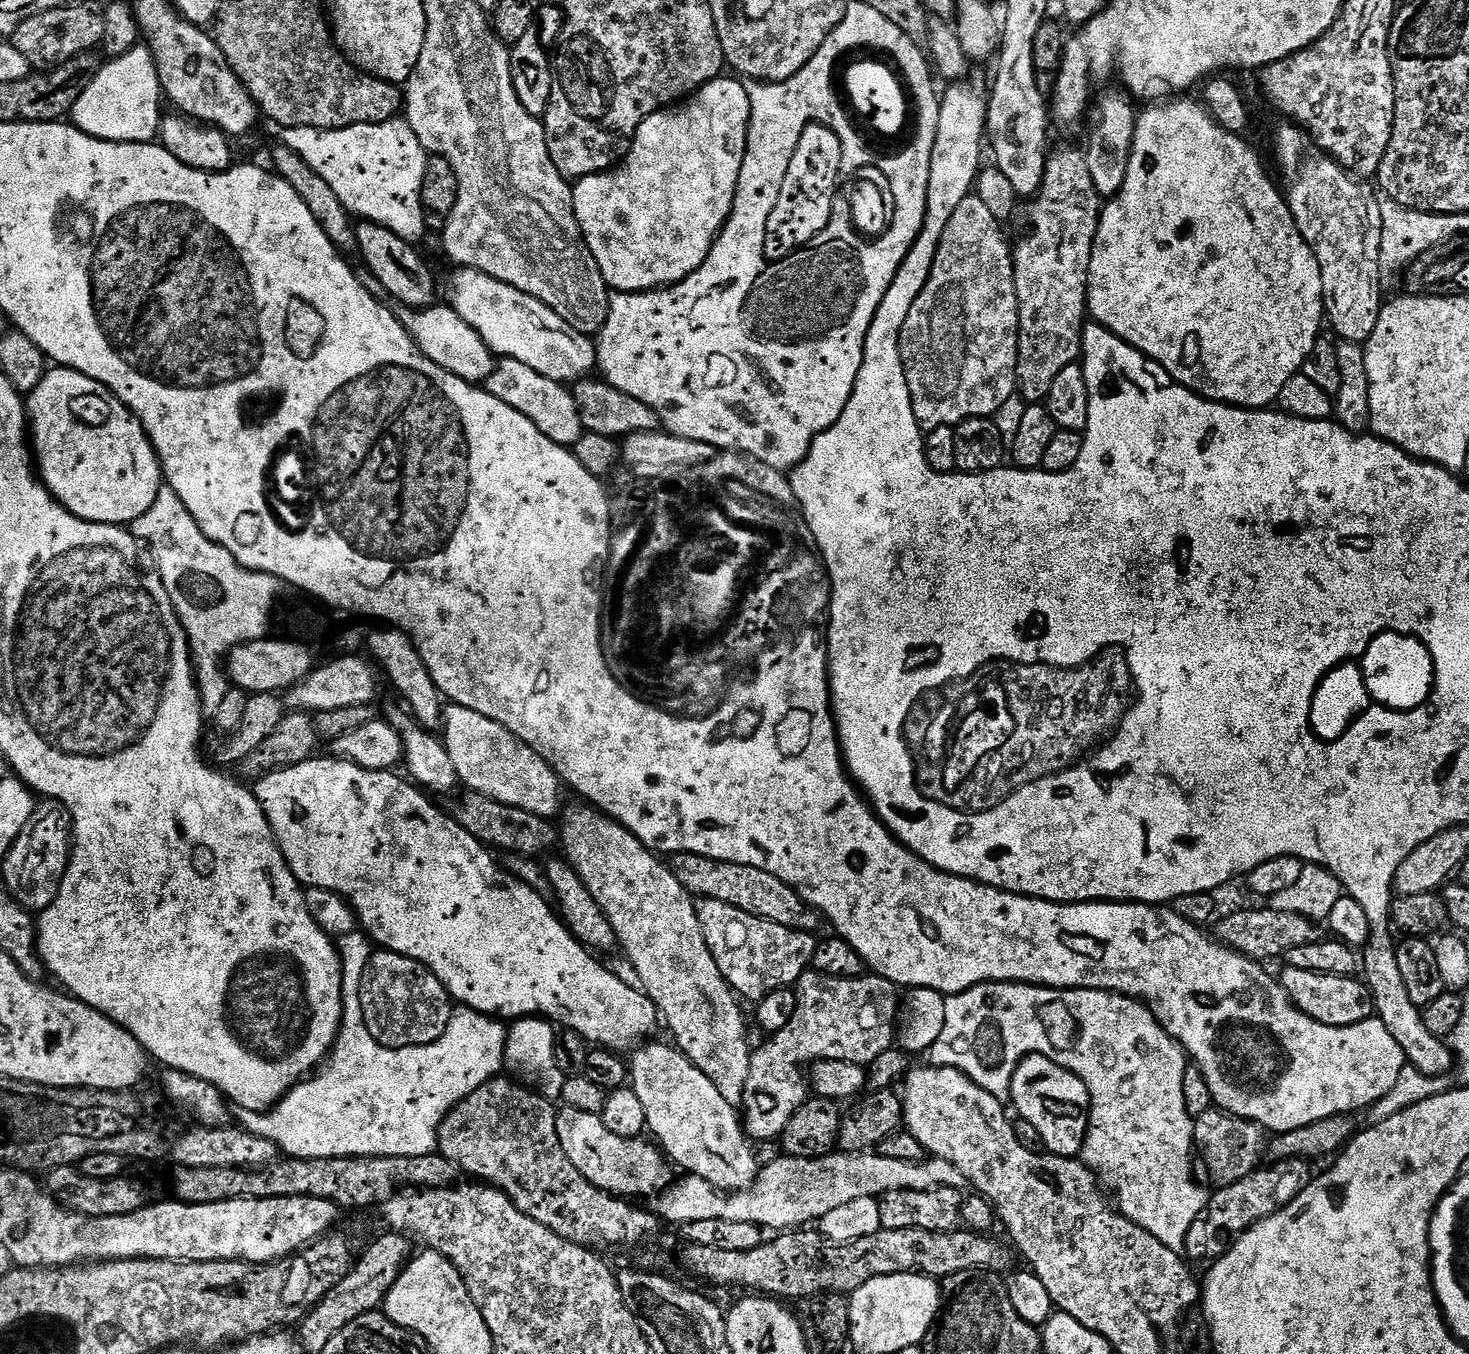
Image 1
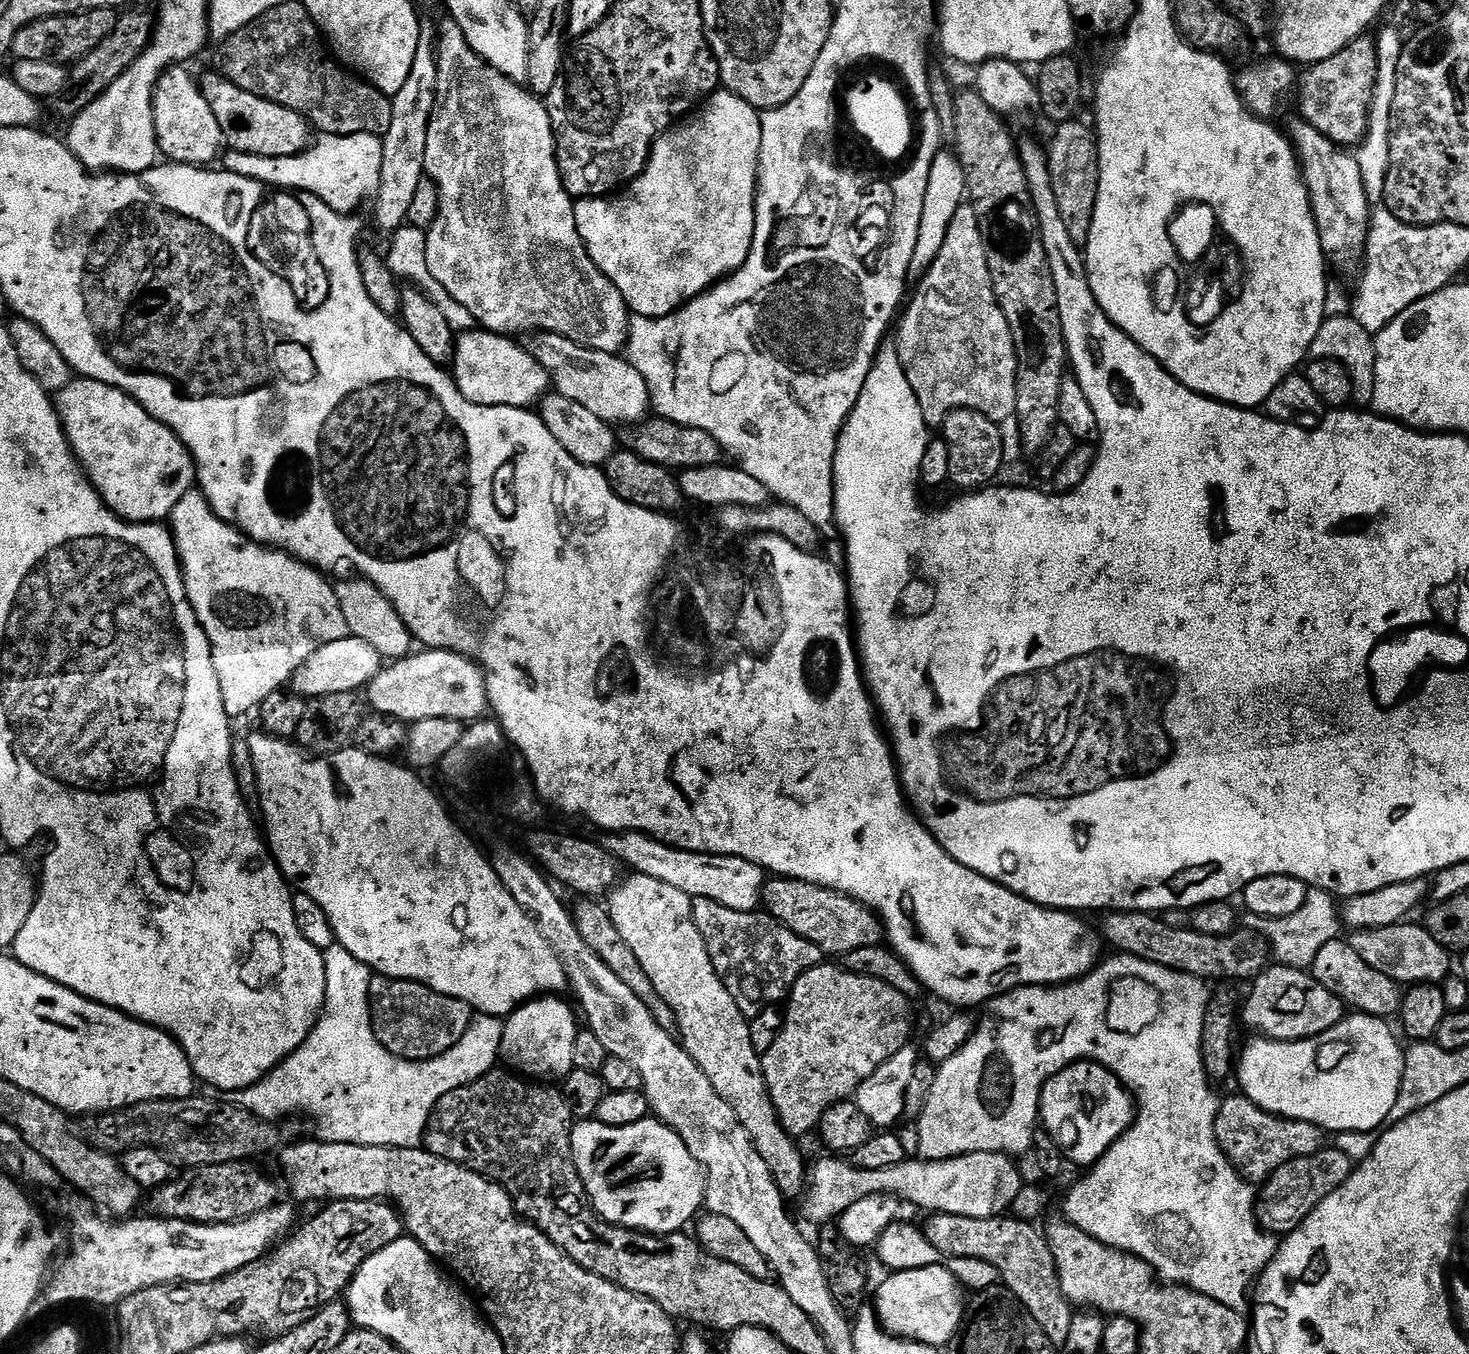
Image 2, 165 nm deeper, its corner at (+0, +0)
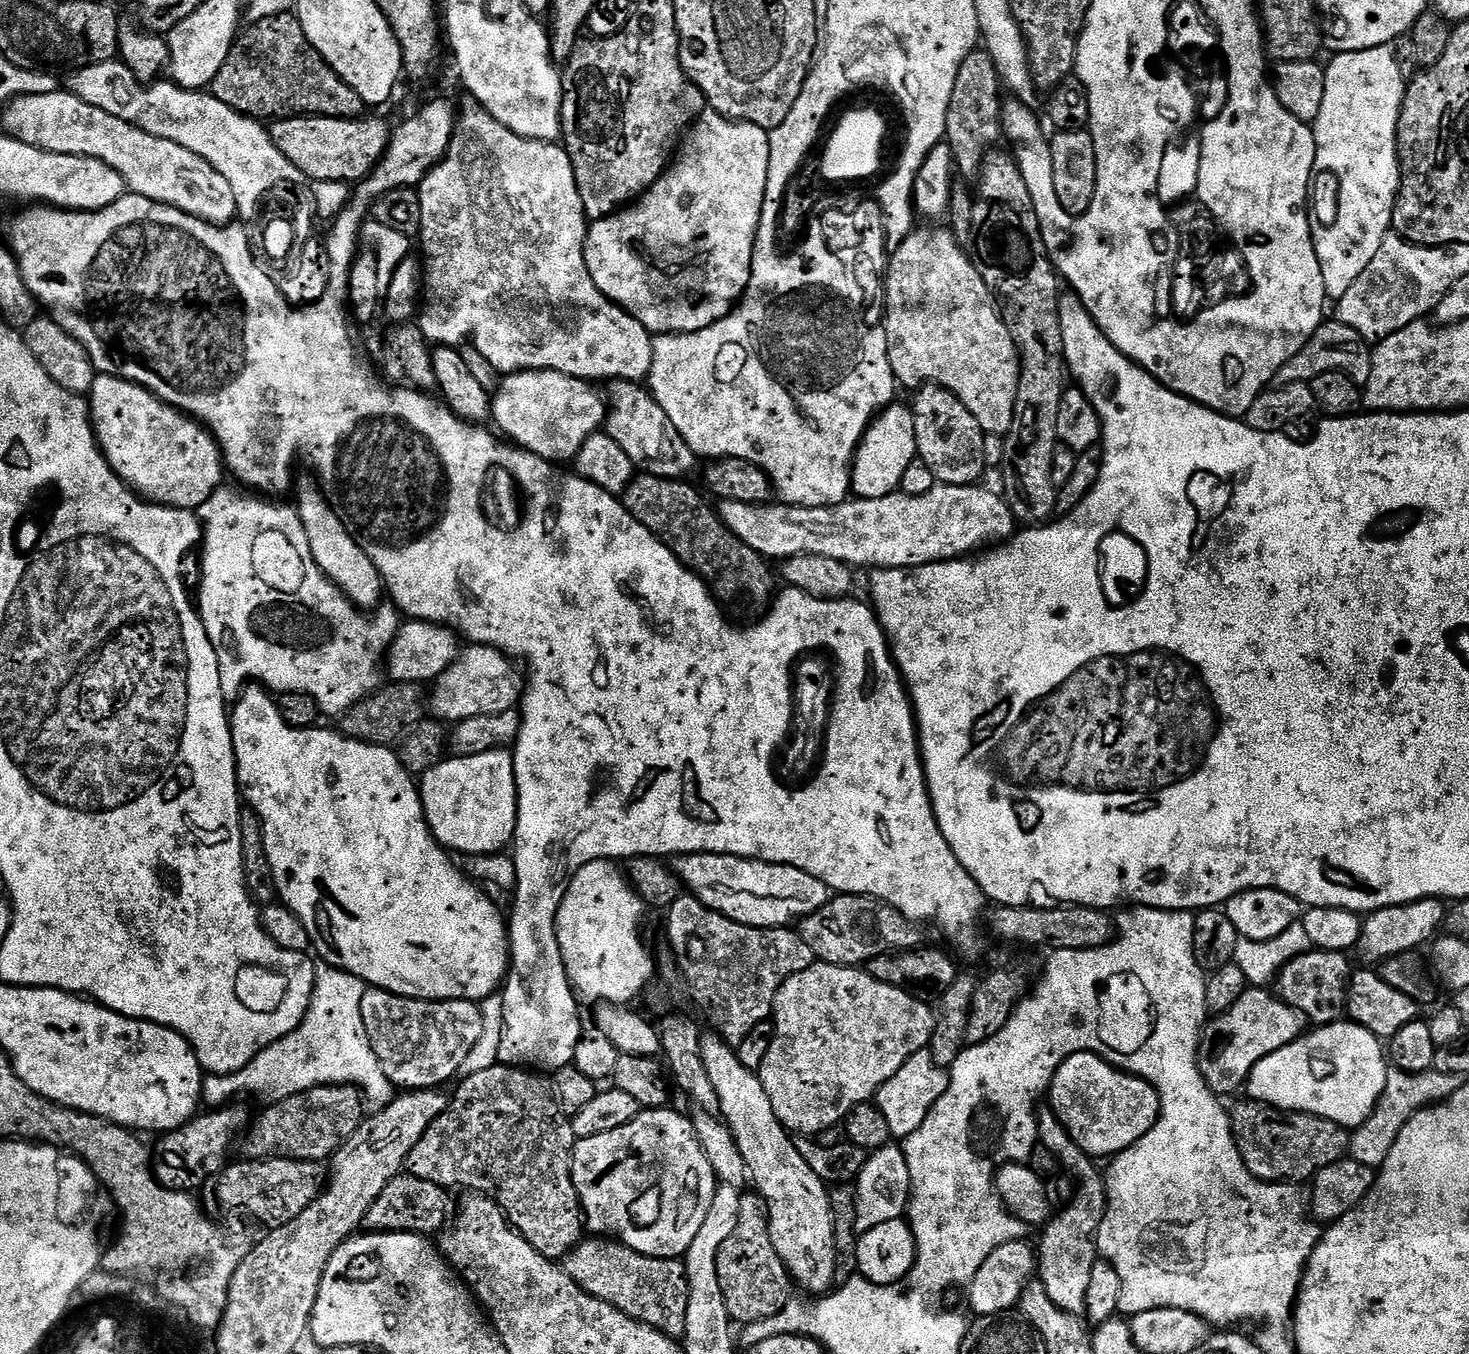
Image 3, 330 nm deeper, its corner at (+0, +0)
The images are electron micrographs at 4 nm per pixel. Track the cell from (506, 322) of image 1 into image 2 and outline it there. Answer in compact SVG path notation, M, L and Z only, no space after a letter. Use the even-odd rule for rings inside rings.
M553 332L539 333L529 340L532 341L527 341L526 347L532 357L547 370L551 387L559 395L570 398L570 402L586 406L590 414L598 414L598 418L613 426L632 426L649 415L646 382L623 355L584 348L578 342Z

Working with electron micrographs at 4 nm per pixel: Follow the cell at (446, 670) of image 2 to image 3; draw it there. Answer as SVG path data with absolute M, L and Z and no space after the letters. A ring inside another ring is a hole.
M469 645L465 647L460 657L457 658L450 667L443 672L433 685L434 692L430 694L430 710L435 719L446 724L457 724L465 721L466 718L482 717L484 714L494 714L513 711L521 701L526 687L526 680L523 673L504 653L488 645Z

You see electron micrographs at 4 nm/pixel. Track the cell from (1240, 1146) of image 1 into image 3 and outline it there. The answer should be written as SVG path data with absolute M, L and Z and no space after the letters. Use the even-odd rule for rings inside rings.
M1244 1098L1244 1101L1230 1112L1232 1133L1236 1139L1238 1150L1242 1154L1242 1162L1259 1180L1267 1184L1294 1184L1297 1186L1311 1181L1326 1166L1345 1159L1350 1152L1350 1132L1340 1124L1330 1122L1321 1116L1311 1116L1308 1112L1285 1112L1272 1104L1262 1104L1259 1100Z

